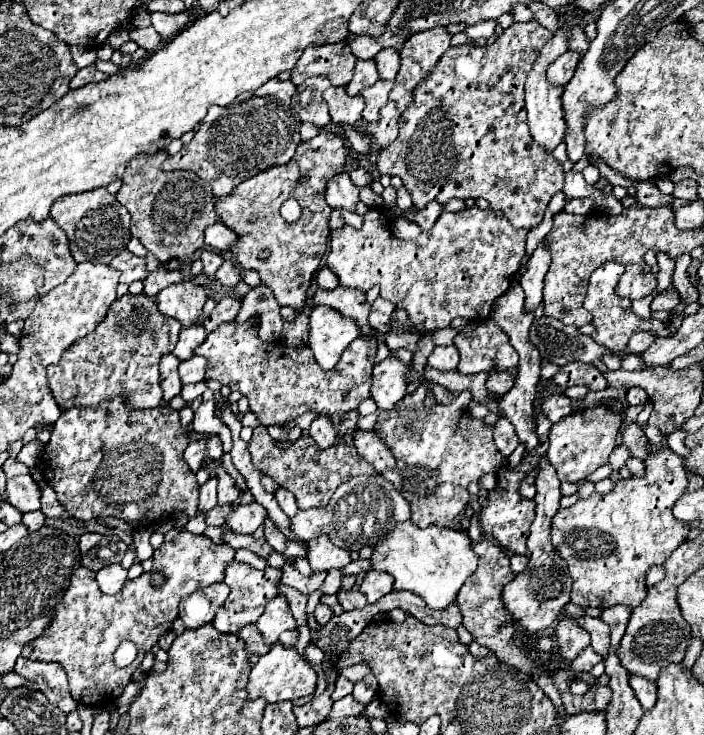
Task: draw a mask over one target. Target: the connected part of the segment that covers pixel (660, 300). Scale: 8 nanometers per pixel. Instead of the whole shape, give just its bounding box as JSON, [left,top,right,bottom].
[651,290,679,310]

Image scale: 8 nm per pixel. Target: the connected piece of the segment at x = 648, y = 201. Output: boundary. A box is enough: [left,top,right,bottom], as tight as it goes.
[635,180,673,208]

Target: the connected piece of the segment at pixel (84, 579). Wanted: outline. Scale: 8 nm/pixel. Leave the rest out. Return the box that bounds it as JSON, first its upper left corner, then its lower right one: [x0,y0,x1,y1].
[23,530,235,706]

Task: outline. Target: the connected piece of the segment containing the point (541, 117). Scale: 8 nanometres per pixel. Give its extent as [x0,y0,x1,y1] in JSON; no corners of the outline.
[525,18,579,154]

